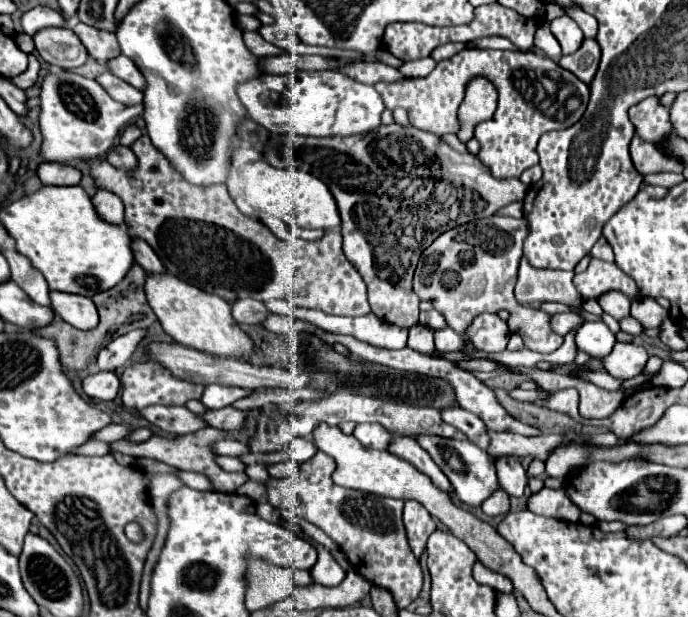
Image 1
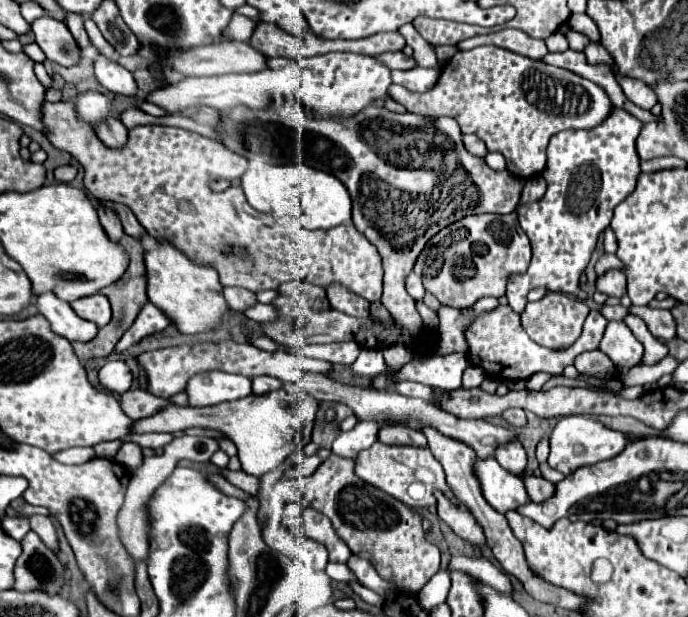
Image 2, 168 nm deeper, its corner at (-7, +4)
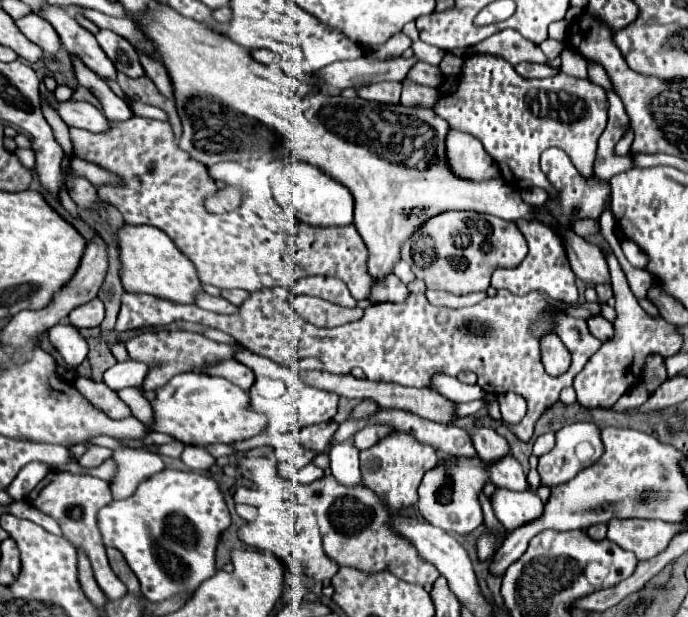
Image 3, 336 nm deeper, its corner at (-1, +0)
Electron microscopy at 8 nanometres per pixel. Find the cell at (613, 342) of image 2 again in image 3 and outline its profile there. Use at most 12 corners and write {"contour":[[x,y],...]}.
{"contour":[[593,315],[587,319],[589,331],[599,339],[613,337],[613,325]]}

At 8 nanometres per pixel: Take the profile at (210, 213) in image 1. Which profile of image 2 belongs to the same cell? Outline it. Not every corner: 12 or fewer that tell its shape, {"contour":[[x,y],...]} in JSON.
{"contour":[[71,103],[45,137],[85,189],[253,293],[307,281],[381,299],[381,259],[345,223],[255,211],[245,157],[147,125],[111,151]]}

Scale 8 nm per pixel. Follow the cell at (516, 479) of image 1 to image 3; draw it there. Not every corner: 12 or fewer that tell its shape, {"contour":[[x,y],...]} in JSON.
{"contour":[[473,425],[469,437],[477,455],[493,463],[509,443],[491,427]]}

